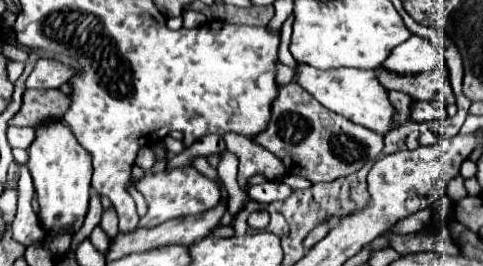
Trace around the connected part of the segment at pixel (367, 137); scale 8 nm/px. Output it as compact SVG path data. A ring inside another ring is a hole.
M298 83L280 87L280 95L272 107L270 127L254 139L274 155L278 155L288 173L308 177L312 183L334 181L362 169L366 161L376 159L384 147L382 135L328 111Z

